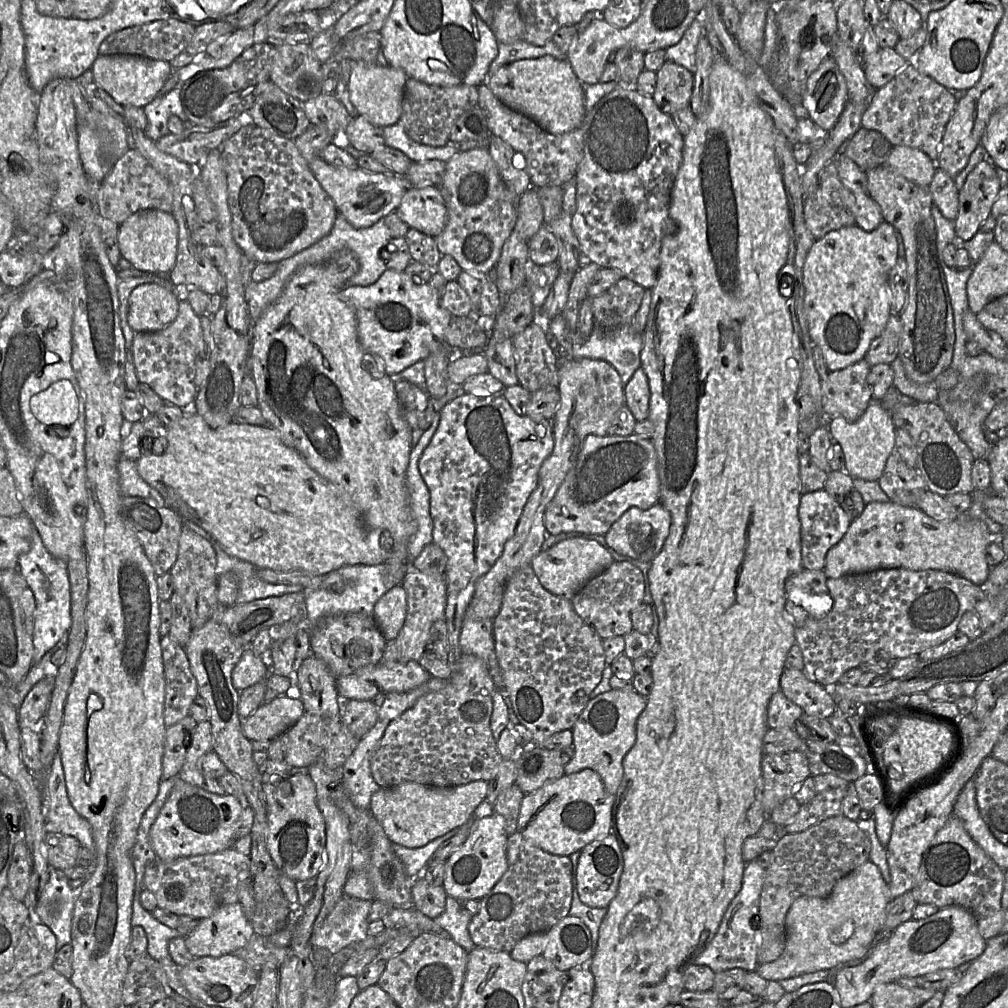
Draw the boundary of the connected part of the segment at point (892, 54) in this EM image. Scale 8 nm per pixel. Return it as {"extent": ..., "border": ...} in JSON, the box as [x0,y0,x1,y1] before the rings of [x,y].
{"extent":[863,48,908,89],"border":[[[879,48],[863,61],[863,71],[867,81],[876,89],[887,84],[908,64],[894,48]]]}

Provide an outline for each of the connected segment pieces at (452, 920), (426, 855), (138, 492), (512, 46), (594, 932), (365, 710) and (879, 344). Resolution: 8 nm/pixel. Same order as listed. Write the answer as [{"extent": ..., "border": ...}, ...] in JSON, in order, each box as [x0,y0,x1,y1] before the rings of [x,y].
[{"extent":[433,896,475,952],"border":[[[448,896],[445,911],[433,920],[446,931],[449,937],[467,952],[475,948],[468,926],[472,914],[455,898]]]},{"extent":[392,827,460,880],"border":[[[457,827],[446,834],[432,840],[428,844],[419,848],[409,848],[402,845],[392,843],[392,848],[398,858],[405,866],[405,870],[408,876],[412,880],[416,880],[420,877],[420,873],[423,872],[427,864],[433,859],[435,851],[446,840],[454,837],[460,830]]]},{"extent":[117,456,168,507],"border":[[[120,456],[117,468],[122,495],[152,498],[160,506],[168,507],[159,491],[140,477],[136,467],[136,461]]]},{"extent":[488,40,566,76],"border":[[[524,40],[513,43],[498,42],[498,54],[491,62],[488,76],[494,74],[501,66],[522,59],[535,59],[545,55],[553,56],[556,59],[566,59],[566,55],[556,46],[553,40],[549,40],[542,46],[530,44]]]},{"extent":[569,851,607,952],"border":[[[577,851],[569,855],[569,858],[572,862],[572,901],[569,915],[580,918],[587,926],[591,933],[592,948],[594,952],[594,949],[598,943],[599,927],[607,913],[607,908],[591,908],[582,903],[579,898],[577,891],[576,869],[580,857],[580,852],[581,851]]]},{"extent":[338,696,378,741],"border":[[[338,696],[341,719],[350,733],[359,741],[373,727],[378,706],[372,700],[355,700]]]},{"extent":[865,313,901,367],"border":[[[891,313],[883,332],[870,344],[865,355],[870,367],[877,364],[891,364],[899,353],[901,321],[896,313]]]}]

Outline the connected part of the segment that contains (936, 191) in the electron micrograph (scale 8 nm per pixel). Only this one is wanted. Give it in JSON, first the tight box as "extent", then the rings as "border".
{"extent":[929,167,959,221],"border":[[[937,167],[929,185],[933,203],[948,220],[955,221],[959,210],[958,190],[954,179]]]}

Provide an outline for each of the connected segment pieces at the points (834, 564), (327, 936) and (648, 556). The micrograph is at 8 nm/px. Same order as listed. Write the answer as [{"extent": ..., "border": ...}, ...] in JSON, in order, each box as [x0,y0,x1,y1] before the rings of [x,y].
[{"extent":[823,501,993,586],"border":[[[891,501],[865,504],[861,515],[851,520],[842,539],[828,550],[823,572],[827,578],[839,578],[878,569],[935,569],[955,573],[977,586],[982,586],[990,569],[985,552],[993,537],[983,521],[968,515],[962,517],[963,519],[956,521],[937,521],[915,507],[902,506]]]},{"extent":[311,896,372,954],"border":[[[343,896],[325,919],[323,925],[312,935],[311,947],[328,949],[332,954],[339,953],[349,945],[366,940],[368,934],[368,916],[372,901]]]},{"extent":[605,502,670,562],"border":[[[661,502],[647,509],[631,507],[612,524],[605,534],[605,540],[618,554],[638,561],[651,562],[662,549],[669,534],[670,525],[670,513]]]}]

